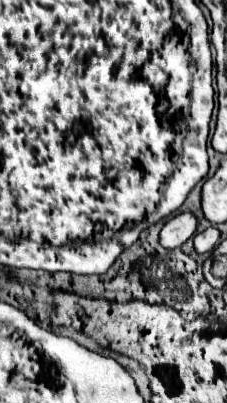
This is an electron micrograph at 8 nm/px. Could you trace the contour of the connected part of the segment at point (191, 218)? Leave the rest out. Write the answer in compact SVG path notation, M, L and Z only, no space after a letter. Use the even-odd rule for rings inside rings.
M184 212L168 220L160 232L160 244L166 246L168 250L182 246L190 236L196 234L198 218L192 212Z

